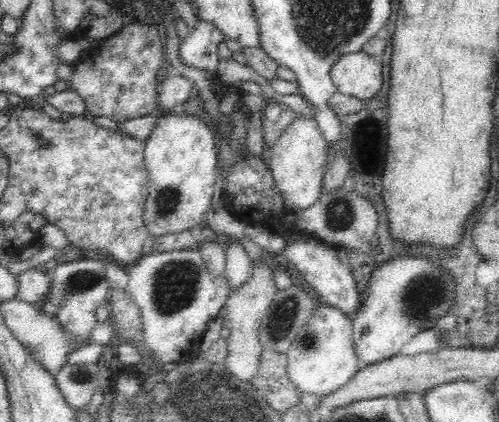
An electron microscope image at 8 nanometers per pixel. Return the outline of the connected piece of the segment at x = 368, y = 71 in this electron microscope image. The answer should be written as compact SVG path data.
M364 50L340 55L330 67L337 92L368 101L382 88L382 61Z

